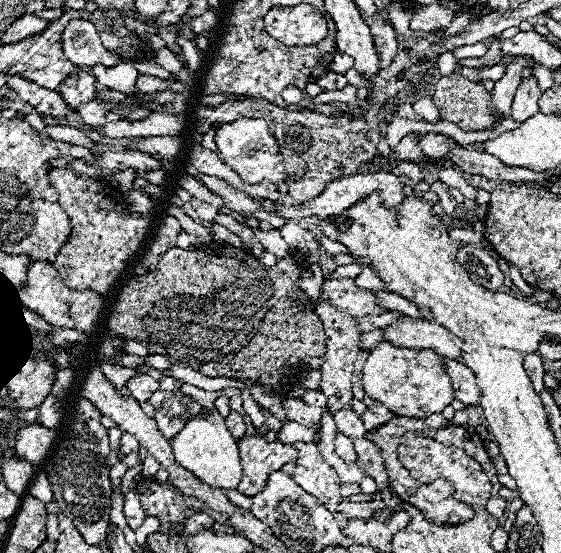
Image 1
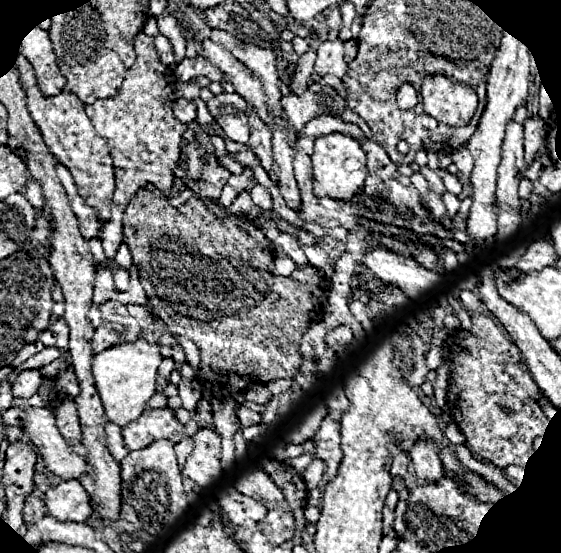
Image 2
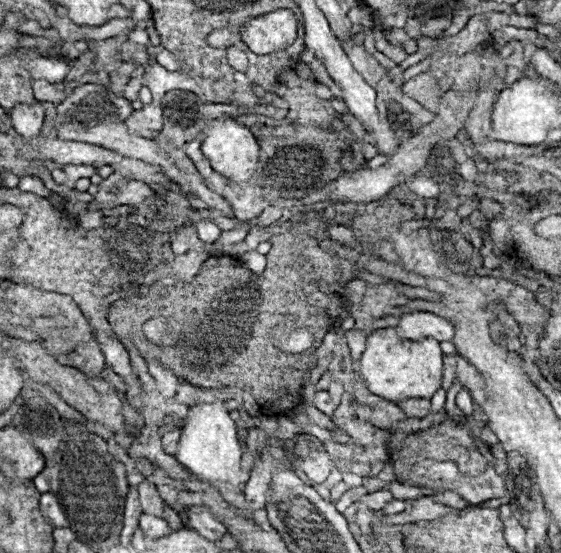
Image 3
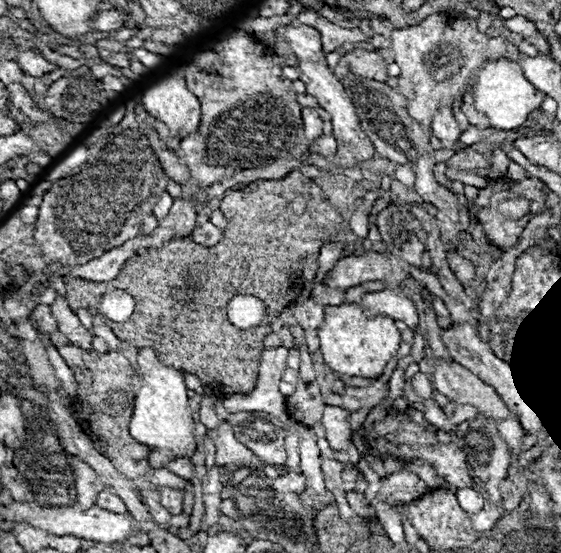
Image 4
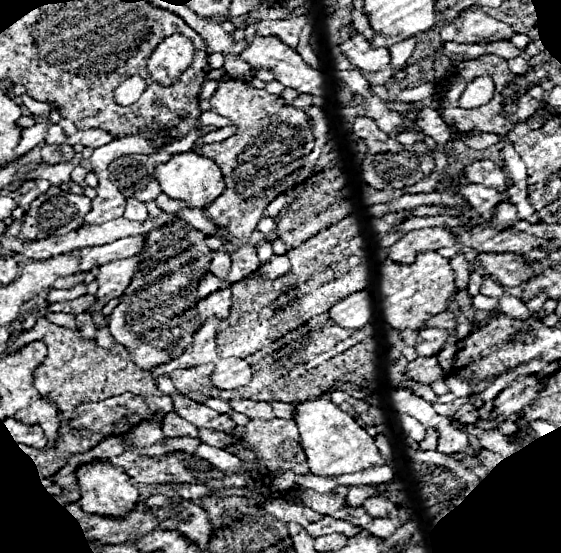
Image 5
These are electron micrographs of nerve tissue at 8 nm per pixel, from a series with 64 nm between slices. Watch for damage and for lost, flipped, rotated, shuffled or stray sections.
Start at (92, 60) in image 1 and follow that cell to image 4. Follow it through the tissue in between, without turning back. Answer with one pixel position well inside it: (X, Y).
(37, 66)

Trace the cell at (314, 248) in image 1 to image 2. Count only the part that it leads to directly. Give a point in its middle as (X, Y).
(316, 257)

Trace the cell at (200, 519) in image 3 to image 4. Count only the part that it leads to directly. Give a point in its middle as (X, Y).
(173, 499)

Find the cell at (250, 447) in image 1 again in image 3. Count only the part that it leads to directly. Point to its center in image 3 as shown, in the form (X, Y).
(260, 480)

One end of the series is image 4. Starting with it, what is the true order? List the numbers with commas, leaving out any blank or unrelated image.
4, 5, 3, 2, 1

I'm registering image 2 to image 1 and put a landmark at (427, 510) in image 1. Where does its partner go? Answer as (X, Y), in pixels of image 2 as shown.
(221, 518)

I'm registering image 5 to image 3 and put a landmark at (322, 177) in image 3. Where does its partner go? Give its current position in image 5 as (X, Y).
(297, 157)

